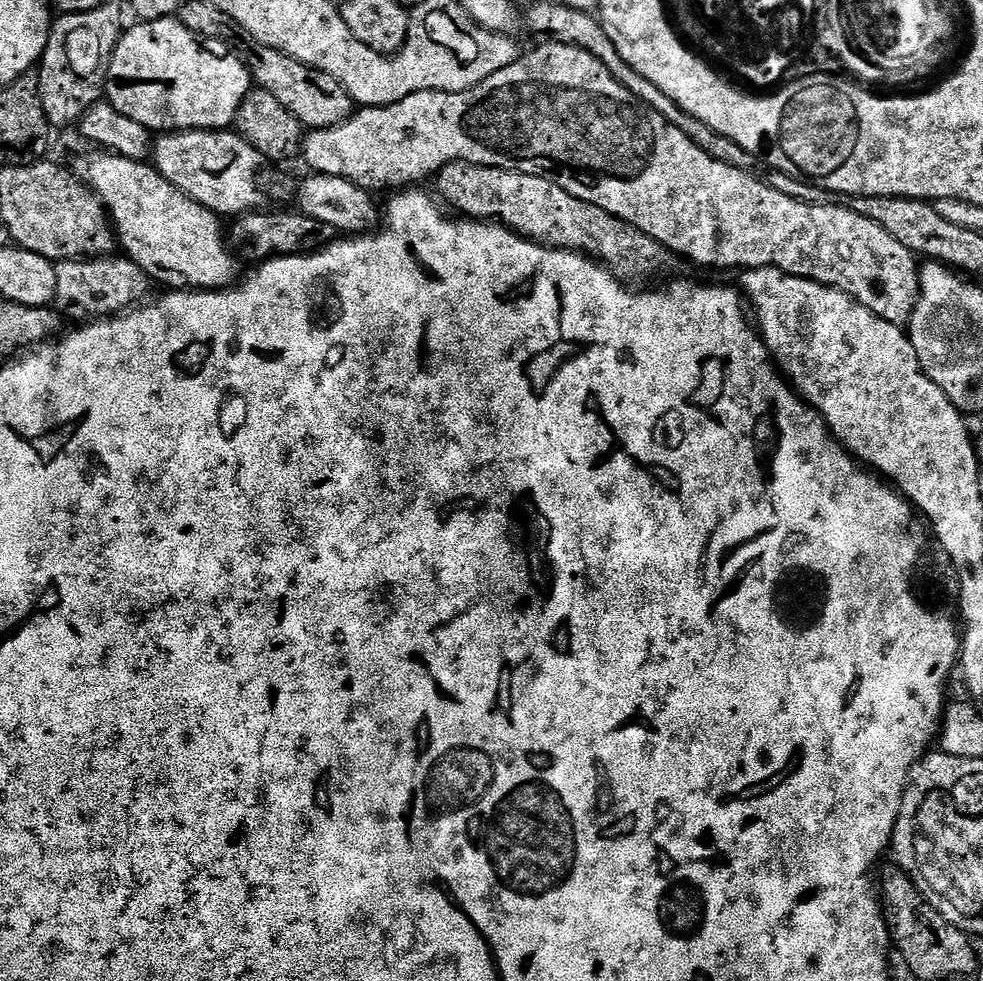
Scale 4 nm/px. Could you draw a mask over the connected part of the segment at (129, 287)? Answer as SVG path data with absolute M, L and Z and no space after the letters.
M109 254L82 260L61 260L55 267L55 307L65 317L73 316L74 319L80 320L76 322L88 322L93 318L111 318L123 313L145 299L143 296L147 294L148 284L150 285L148 275L123 254Z

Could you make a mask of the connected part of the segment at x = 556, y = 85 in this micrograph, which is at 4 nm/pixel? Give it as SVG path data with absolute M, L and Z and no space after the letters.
M540 42L533 52L525 51L510 66L490 74L488 78L478 82L470 90L461 92L415 92L402 102L394 102L385 108L365 108L353 111L347 120L336 124L332 128L318 128L309 131L305 135L302 145L302 160L309 164L313 173L321 176L337 176L346 178L358 186L369 190L376 188L392 188L400 190L405 186L416 186L427 178L435 177L436 173L445 164L452 164L454 161L466 162L467 164L477 164L478 166L490 166L491 168L505 168L507 172L521 172L531 176L546 176L553 180L566 194L578 198L582 202L590 202L610 214L614 214L619 220L624 220L630 226L642 230L650 238L654 238L669 253L685 256L688 260L693 260L696 264L701 264L704 268L736 268L735 270L747 270L750 268L777 268L791 276L801 276L807 280L813 280L819 284L825 284L831 288L842 290L850 294L862 306L866 306L874 314L878 314L884 320L889 320L891 324L900 324L907 321L912 314L912 309L916 306L916 298L922 283L918 275L918 264L913 253L908 251L902 242L898 242L878 222L866 218L862 214L854 214L854 210L846 210L840 207L839 203L829 202L826 206L817 204L807 204L794 198L786 198L786 194L778 194L770 185L765 184L759 175L744 172L740 168L730 166L721 160L715 160L706 150L702 150L678 126L674 126L658 110L646 106L626 86L622 86L610 74L610 70L601 60L594 58L586 50L582 50L573 44L557 44L555 42Z

